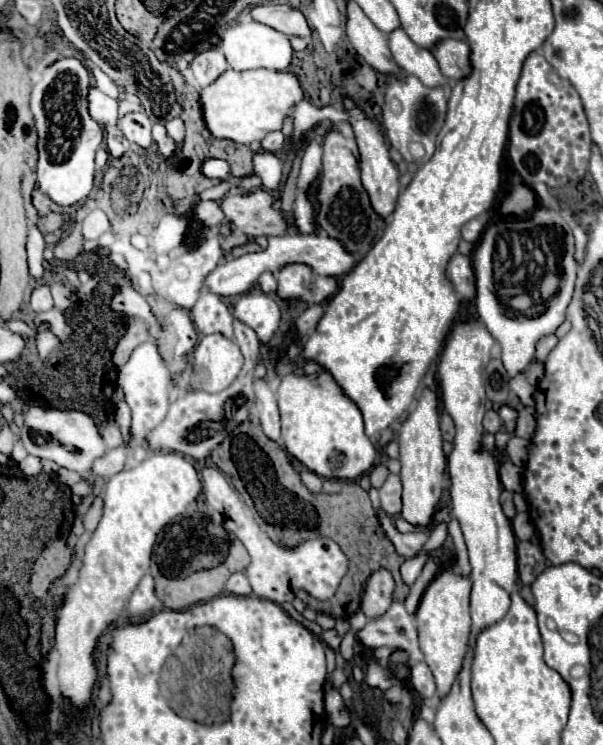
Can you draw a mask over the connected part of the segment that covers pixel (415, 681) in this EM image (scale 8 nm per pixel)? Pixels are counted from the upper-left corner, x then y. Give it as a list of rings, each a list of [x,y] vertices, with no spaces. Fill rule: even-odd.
[[[425,662],[411,666],[411,686],[419,694],[419,698],[435,698],[435,680]]]

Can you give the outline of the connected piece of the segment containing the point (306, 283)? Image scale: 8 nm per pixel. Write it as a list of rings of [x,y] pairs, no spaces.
[[[303,264],[283,266],[283,270],[277,272],[277,282],[279,282],[277,294],[281,298],[307,300],[313,282],[313,270]]]

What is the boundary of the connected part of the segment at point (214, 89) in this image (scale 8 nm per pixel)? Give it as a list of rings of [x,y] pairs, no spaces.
[[[225,70],[211,86],[199,90],[199,102],[203,110],[203,122],[213,138],[233,140],[237,144],[251,144],[263,140],[265,134],[281,130],[283,118],[291,114],[293,106],[303,100],[303,88],[299,80],[289,72],[257,70]]]

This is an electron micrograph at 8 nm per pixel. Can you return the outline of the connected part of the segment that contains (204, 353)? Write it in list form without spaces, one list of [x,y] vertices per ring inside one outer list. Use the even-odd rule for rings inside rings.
[[[203,336],[195,348],[195,362],[207,366],[205,376],[209,382],[191,382],[195,390],[203,392],[221,392],[237,378],[243,366],[243,354],[239,346],[223,336]]]

